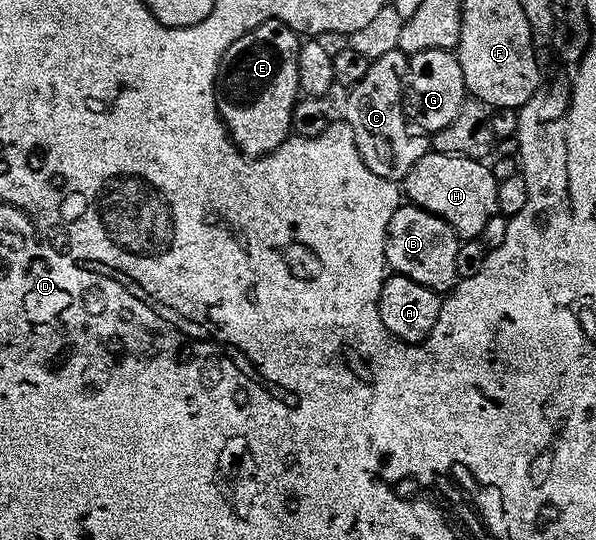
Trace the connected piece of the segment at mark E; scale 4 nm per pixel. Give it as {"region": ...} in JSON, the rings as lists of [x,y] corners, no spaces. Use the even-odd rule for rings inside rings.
{"region":[[[271,21],[246,33],[233,47],[223,50],[219,68],[219,84],[215,87],[215,98],[219,104],[219,117],[231,132],[231,138],[242,153],[252,159],[268,157],[277,151],[292,136],[293,111],[301,99],[299,88],[299,47],[301,37],[289,26],[279,21]]]}

